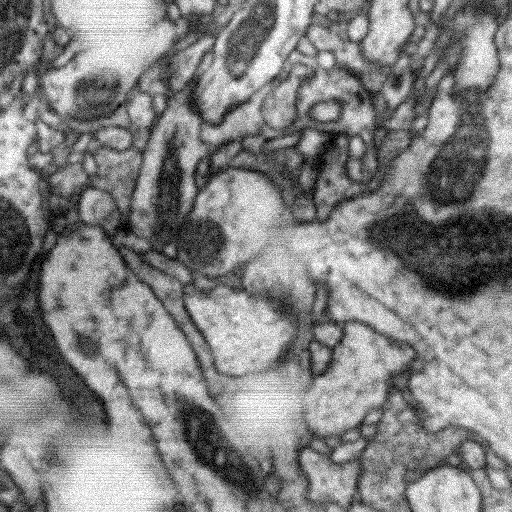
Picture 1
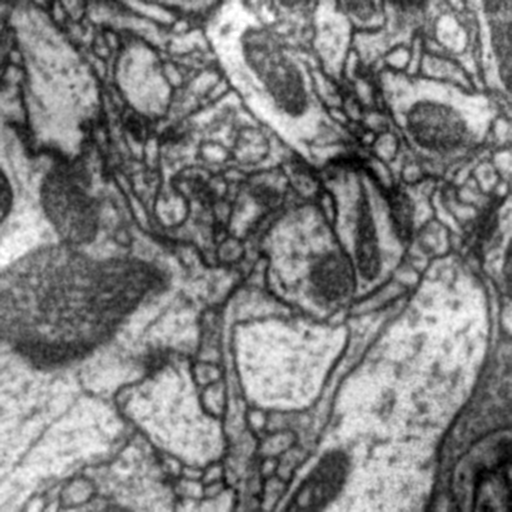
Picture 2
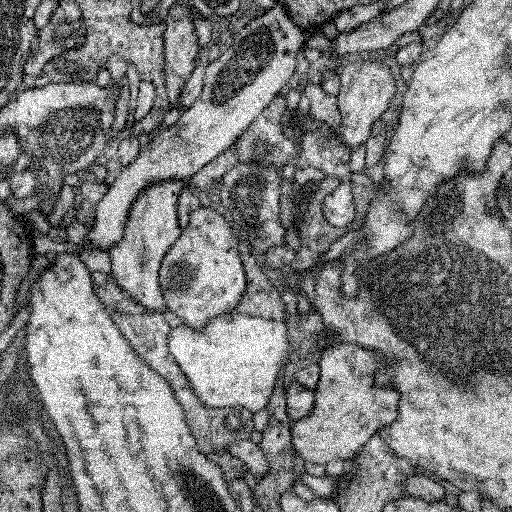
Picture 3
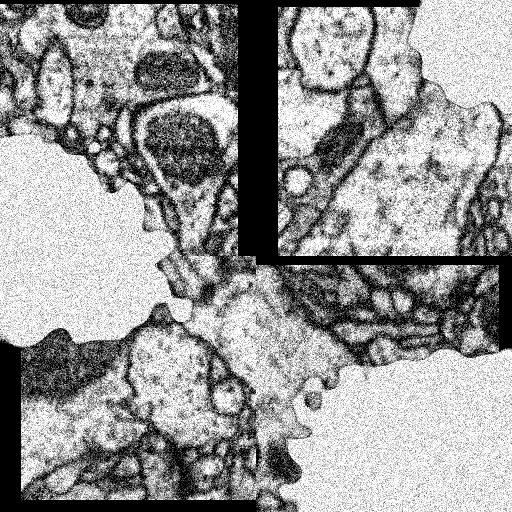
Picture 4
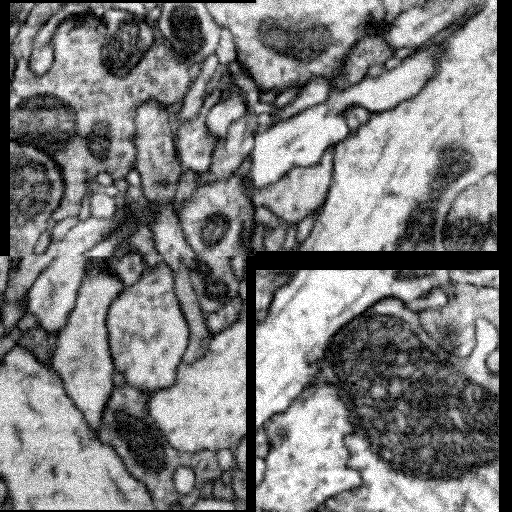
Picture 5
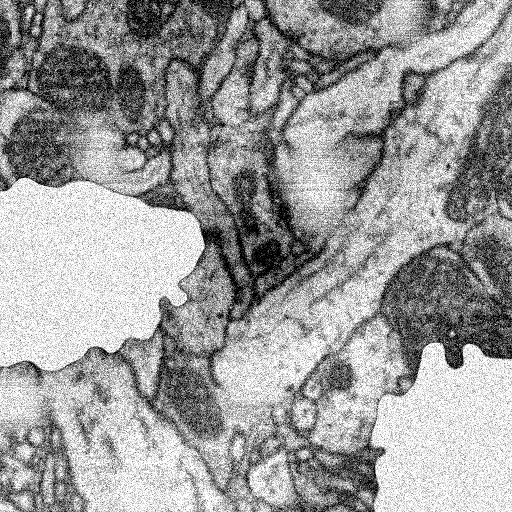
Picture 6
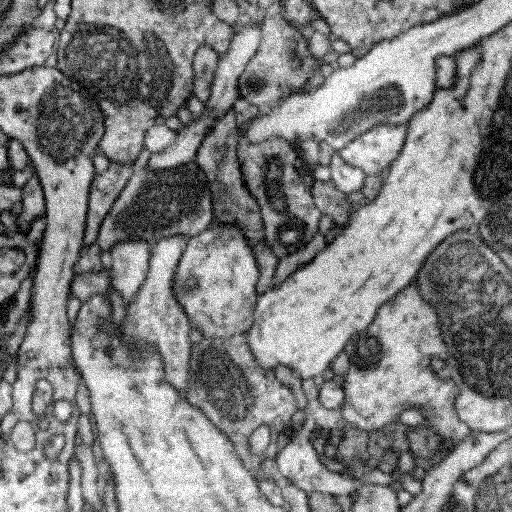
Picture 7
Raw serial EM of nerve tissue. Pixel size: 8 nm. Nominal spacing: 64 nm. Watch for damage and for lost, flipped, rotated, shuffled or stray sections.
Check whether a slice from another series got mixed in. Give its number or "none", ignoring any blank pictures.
none

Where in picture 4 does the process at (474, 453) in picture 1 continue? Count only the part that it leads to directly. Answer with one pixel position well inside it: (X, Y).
(128, 466)

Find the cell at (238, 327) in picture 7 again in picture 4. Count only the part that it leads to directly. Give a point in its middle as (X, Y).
(333, 31)

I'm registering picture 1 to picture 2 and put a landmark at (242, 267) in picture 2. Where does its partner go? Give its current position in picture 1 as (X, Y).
(290, 230)

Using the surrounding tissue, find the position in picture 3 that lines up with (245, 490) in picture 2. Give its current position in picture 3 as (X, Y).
(266, 490)

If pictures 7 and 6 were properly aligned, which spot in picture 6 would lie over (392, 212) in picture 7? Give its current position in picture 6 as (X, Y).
(364, 235)

